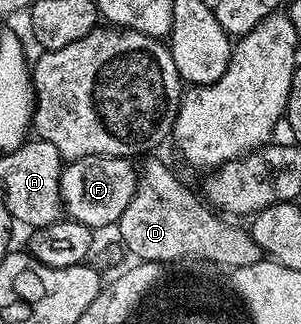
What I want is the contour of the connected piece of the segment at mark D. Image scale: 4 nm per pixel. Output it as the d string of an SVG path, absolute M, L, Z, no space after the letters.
M147 155L142 158L141 164L137 169L137 180L135 183L135 194L133 199L129 199L129 207L121 215L117 222L119 229L118 240L124 250L131 253L140 262L158 261L160 263L183 263L188 257L191 261L212 261L215 267L226 267L234 271L252 265L261 260L261 250L257 243L252 239L250 232L246 228L238 229L235 225L230 225L211 205L204 203L200 198L194 197L185 186L179 182L179 177L162 161L159 155Z

